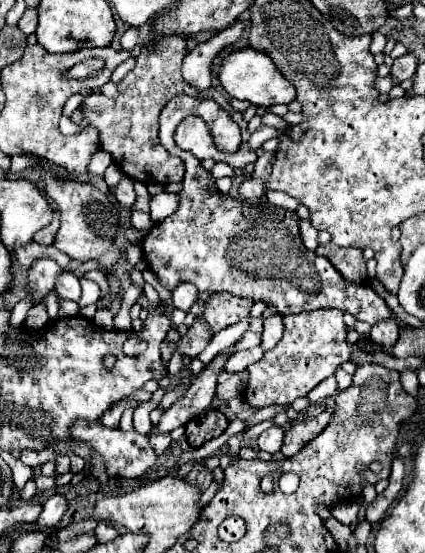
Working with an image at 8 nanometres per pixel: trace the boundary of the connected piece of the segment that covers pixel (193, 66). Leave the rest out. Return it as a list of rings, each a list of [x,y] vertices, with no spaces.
[[[236,23],[232,25],[230,29],[218,33],[216,37],[212,37],[210,41],[206,43],[200,43],[196,45],[194,51],[190,51],[186,57],[184,57],[184,63],[182,63],[182,77],[186,83],[190,83],[192,87],[204,91],[210,87],[212,83],[212,73],[210,73],[210,63],[212,59],[228,45],[234,45],[238,41],[238,37],[242,35],[244,31],[244,23]]]

